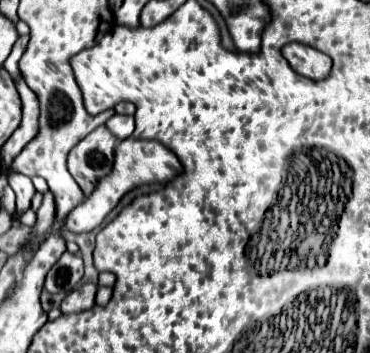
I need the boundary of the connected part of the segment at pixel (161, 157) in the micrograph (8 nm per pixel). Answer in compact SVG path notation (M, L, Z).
M127 137L123 141L117 143L115 147L115 163L113 163L113 171L105 177L99 179L97 189L93 191L93 195L89 199L85 199L81 205L77 205L75 209L71 209L71 213L65 217L63 229L73 231L73 233L87 233L93 231L95 227L99 227L105 219L105 215L119 203L119 199L139 187L139 185L165 185L169 179L173 179L175 175L181 173L181 163L175 157L173 151L169 151L167 147L163 147L159 141L139 141L133 137Z

